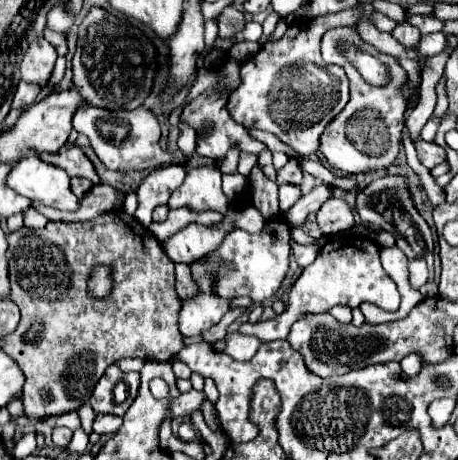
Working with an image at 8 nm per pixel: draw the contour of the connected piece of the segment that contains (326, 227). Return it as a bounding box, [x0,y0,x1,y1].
[316,197,356,235]

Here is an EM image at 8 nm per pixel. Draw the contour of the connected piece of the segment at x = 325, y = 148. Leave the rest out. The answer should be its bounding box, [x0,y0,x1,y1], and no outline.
[320,27,408,173]

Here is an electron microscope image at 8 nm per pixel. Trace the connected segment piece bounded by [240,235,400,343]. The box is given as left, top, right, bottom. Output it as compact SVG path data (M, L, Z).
M356 235L348 237L334 237L324 243L314 263L310 263L298 281L290 289L290 301L284 309L284 313L276 315L268 321L258 323L242 323L240 333L254 335L262 343L286 339L290 333L290 327L294 321L298 321L300 315L306 313L326 313L334 305L346 305L350 309L358 307L360 303L376 303L378 307L386 311L396 311L400 305L400 295L396 289L396 283L388 277L388 273L380 265L380 251L370 239L362 239Z

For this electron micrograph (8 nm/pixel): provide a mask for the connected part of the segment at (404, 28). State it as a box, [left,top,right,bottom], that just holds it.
[392,23,420,49]

